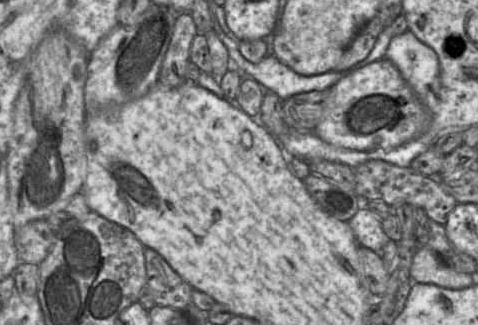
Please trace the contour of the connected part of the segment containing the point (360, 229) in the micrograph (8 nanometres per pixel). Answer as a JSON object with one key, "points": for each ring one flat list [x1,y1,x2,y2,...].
{"points":[[361,206,348,223,359,245,380,252,389,239,383,230,382,221,366,207]]}

